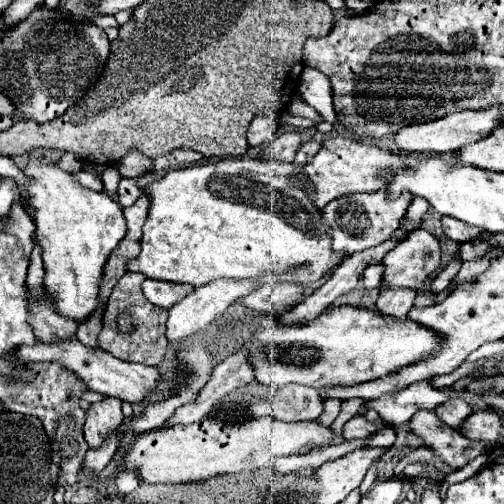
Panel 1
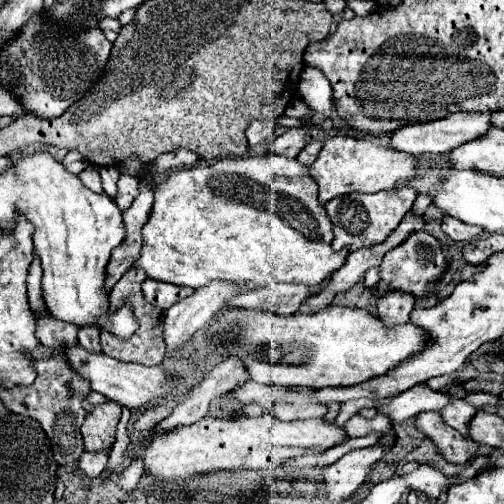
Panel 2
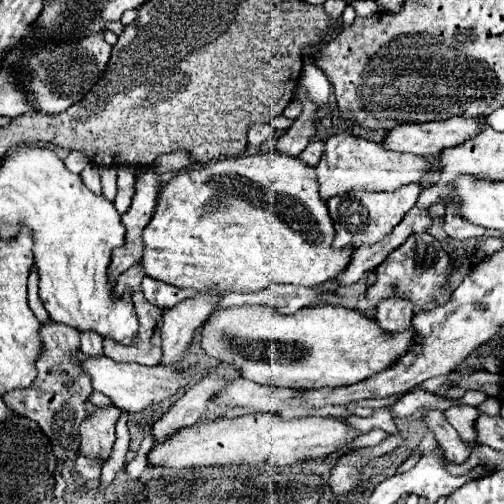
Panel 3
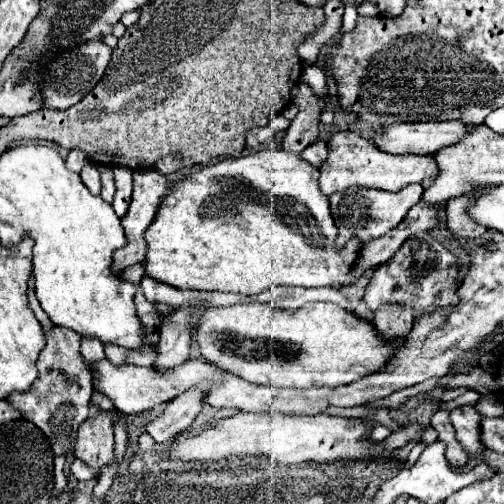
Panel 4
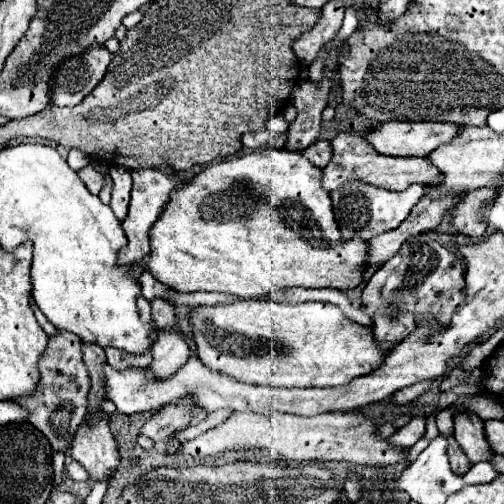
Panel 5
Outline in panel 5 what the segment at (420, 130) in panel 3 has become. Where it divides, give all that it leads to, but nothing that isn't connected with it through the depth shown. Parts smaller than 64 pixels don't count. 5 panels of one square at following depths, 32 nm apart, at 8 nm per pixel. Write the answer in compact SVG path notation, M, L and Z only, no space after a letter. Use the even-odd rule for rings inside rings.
M386 122L366 134L366 140L380 154L428 156L440 144L458 136L460 126L448 122Z

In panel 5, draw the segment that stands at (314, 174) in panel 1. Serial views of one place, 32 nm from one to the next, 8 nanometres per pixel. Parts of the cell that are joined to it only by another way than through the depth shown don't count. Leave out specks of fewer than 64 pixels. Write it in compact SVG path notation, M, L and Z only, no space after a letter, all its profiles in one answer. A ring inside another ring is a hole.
M340 132L332 142L332 158L322 168L322 186L326 192L340 190L342 186L350 182L364 182L376 188L384 190L404 190L410 184L438 184L442 174L436 166L428 162L428 158L416 158L416 156L384 156L376 152L362 136L352 132Z

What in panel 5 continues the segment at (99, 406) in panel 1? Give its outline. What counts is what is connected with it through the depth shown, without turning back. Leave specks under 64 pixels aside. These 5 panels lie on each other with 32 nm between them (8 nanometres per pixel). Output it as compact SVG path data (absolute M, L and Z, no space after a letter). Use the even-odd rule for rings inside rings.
M100 414L78 428L76 440L72 442L72 458L90 472L92 482L102 480L106 474L114 474L120 456L106 414Z

